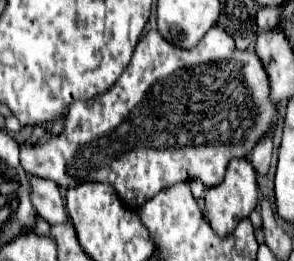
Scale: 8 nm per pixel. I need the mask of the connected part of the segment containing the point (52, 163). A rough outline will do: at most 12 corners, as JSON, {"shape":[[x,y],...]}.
{"shape":[[212,26],[158,30],[28,174],[140,208],[214,186],[276,128],[266,68]]}

